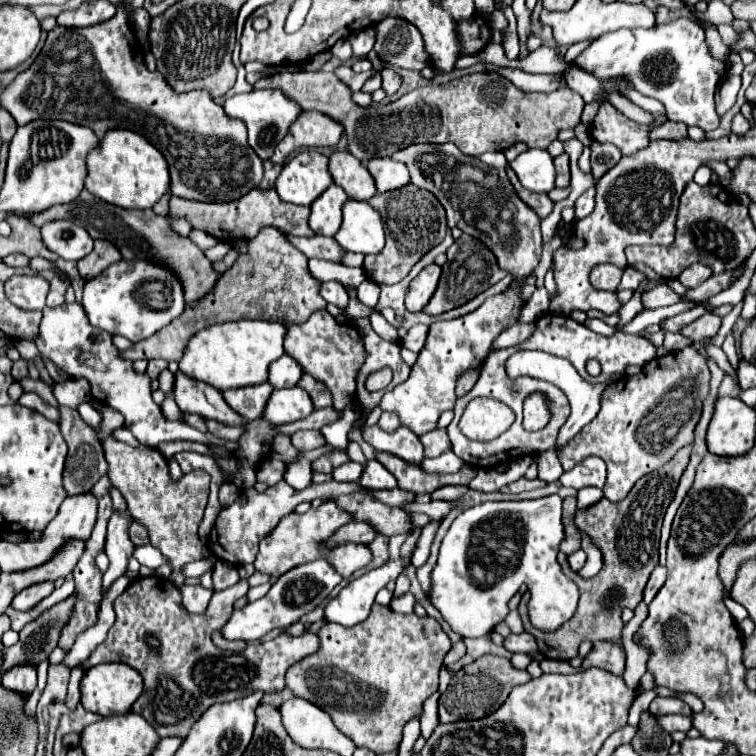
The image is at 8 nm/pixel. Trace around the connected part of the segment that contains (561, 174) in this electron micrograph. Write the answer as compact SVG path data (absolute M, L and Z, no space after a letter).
M562 154L562 156L554 158L554 166L556 166L556 186L558 188L570 186L570 160L568 160L568 154Z

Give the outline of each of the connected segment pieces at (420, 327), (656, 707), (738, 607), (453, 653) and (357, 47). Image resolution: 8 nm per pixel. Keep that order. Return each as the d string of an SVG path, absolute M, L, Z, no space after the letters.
M416 324L408 330L408 334L400 340L400 346L402 348L408 348L412 352L420 352L422 346L424 346L424 340L426 340L426 334L428 334L428 326L424 324Z
M656 696L650 704L650 714L690 714L692 710L688 708L686 702L682 702L680 698L662 698L662 696Z
M726 598L726 608L730 610L730 614L734 616L734 620L738 620L738 622L742 622L744 618L748 618L748 612L746 612L746 608L742 606L742 604L738 604L736 600L732 600L732 598Z
M460 640L458 644L454 644L454 646L450 648L450 652L448 652L448 654L446 654L446 658L444 658L444 664L446 664L446 666L450 666L450 664L452 664L452 662L456 662L458 658L462 658L464 654L466 654L466 644Z
M370 26L370 28L364 28L364 30L358 30L356 36L352 34L350 36L350 44L352 44L352 50L354 50L354 58L360 58L364 54L368 54L376 42L376 28Z

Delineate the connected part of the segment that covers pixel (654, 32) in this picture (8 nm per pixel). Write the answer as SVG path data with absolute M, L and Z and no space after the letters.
M678 18L664 26L616 30L594 40L572 64L590 72L598 80L608 80L624 74L632 80L634 88L660 100L666 106L670 120L684 122L688 126L700 126L702 130L714 130L720 118L714 110L714 92L726 64L714 60L704 42L704 30L686 18Z

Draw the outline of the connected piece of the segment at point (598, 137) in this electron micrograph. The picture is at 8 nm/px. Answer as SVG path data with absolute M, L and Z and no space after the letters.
M602 104L600 112L596 114L592 126L590 126L590 136L596 142L602 144L614 144L624 156L634 154L642 148L646 148L648 140L648 132L654 126L664 124L666 118L662 116L654 116L654 124L652 126L640 126L632 120L628 120L624 114L620 114L612 104Z

